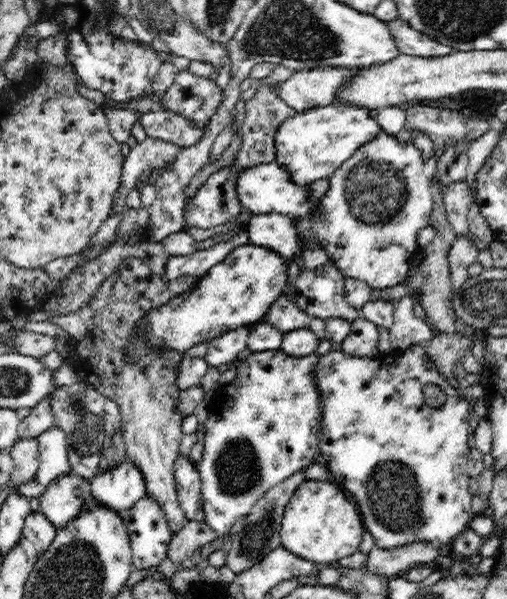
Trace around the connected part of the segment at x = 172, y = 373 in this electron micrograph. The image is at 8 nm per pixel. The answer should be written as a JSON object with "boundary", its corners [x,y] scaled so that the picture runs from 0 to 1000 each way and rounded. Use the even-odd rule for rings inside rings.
{"boundary":[[[254,429],[233,444],[235,471],[211,511],[181,534],[183,548],[154,569],[136,568],[136,599],[146,608],[160,634],[193,656],[235,674],[243,696],[243,736],[247,765],[282,790],[286,826],[306,833],[318,846],[329,880],[351,890],[367,875],[369,863],[353,845],[343,775],[349,768],[353,738],[361,731],[357,711],[363,701],[349,689],[353,646],[345,639],[349,611],[367,591],[345,586],[298,586],[282,579],[270,563],[270,534],[278,534],[298,514],[325,508],[343,491],[335,474],[318,461],[298,456],[278,432]],[[247,581],[260,581],[268,603],[247,606]]]}

